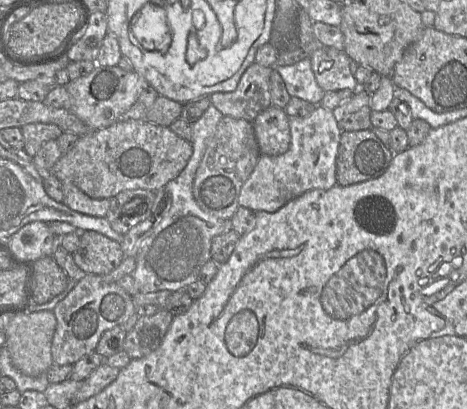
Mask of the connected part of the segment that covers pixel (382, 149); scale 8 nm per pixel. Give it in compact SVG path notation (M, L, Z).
M371 129L343 131L336 158L336 185L348 186L381 176L394 154Z

